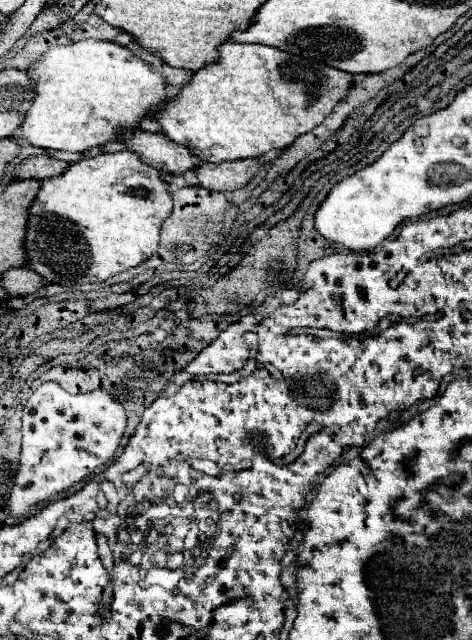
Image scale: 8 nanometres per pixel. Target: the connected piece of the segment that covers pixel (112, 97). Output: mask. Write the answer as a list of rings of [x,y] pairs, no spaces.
[[[84,39],[68,45],[52,45],[40,55],[28,69],[28,77],[34,83],[34,99],[20,125],[20,135],[34,147],[62,149],[82,153],[86,149],[100,147],[108,141],[118,139],[124,129],[138,127],[138,121],[158,105],[166,101],[166,81],[152,71],[148,63],[134,57],[126,47],[112,41]]]

